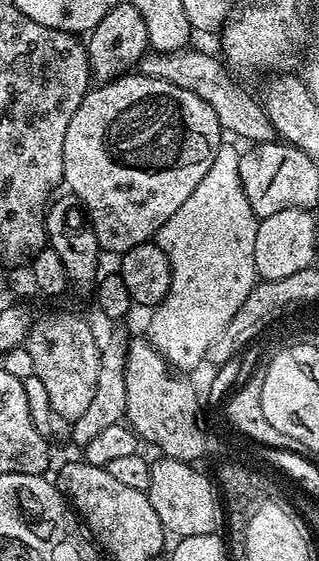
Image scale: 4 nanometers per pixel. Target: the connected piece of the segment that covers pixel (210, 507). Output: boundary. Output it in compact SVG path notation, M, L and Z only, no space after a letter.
M160 455L158 459L150 461L147 497L157 518L161 518L164 533L171 535L172 532L175 538L218 533L223 520L225 524L225 509L216 481L198 472L194 463L174 460L165 455Z

